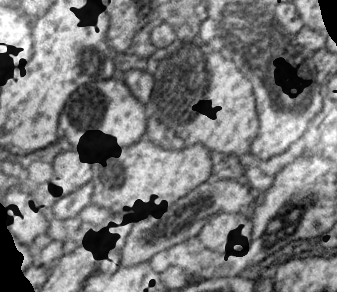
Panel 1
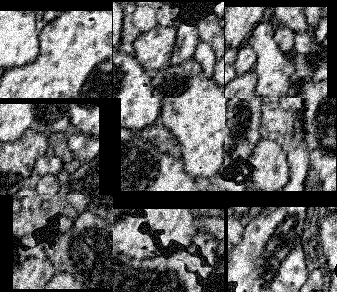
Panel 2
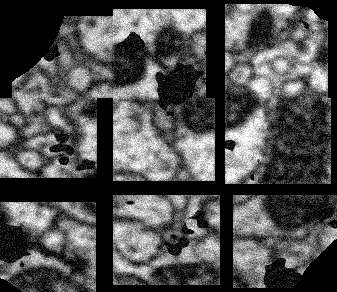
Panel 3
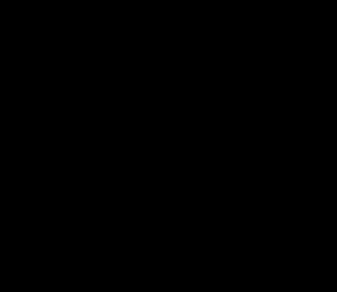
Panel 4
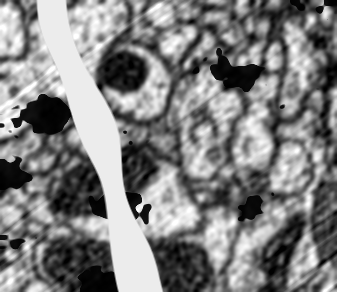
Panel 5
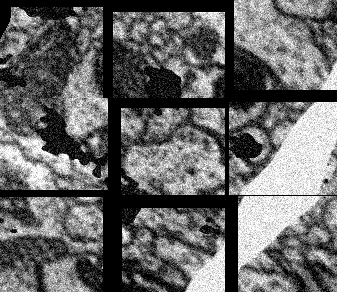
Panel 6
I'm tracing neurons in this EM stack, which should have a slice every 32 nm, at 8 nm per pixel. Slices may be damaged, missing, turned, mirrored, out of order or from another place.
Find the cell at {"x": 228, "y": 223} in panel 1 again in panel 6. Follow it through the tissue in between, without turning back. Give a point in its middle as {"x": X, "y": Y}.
{"x": 86, "y": 220}

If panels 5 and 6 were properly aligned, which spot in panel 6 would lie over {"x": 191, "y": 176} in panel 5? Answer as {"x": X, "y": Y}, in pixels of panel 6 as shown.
{"x": 127, "y": 153}

